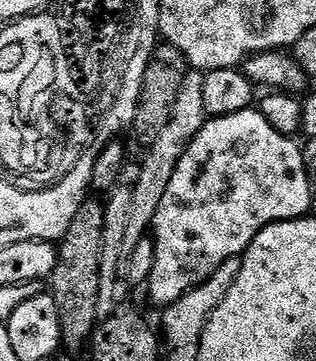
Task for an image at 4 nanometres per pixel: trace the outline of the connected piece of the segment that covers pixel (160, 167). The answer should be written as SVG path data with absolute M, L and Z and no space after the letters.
M190 69L183 77L183 85L179 88L179 97L175 97L175 105L171 109L167 125L163 125L161 132L148 144L149 152L146 153L145 160L140 160L141 172L136 183L132 184L131 217L127 217L127 233L123 236L121 247L122 256L129 257L139 241L146 238L147 232L152 228L159 201L166 192L171 173L175 171L175 165L207 121L203 95L204 79L204 74L197 69Z

